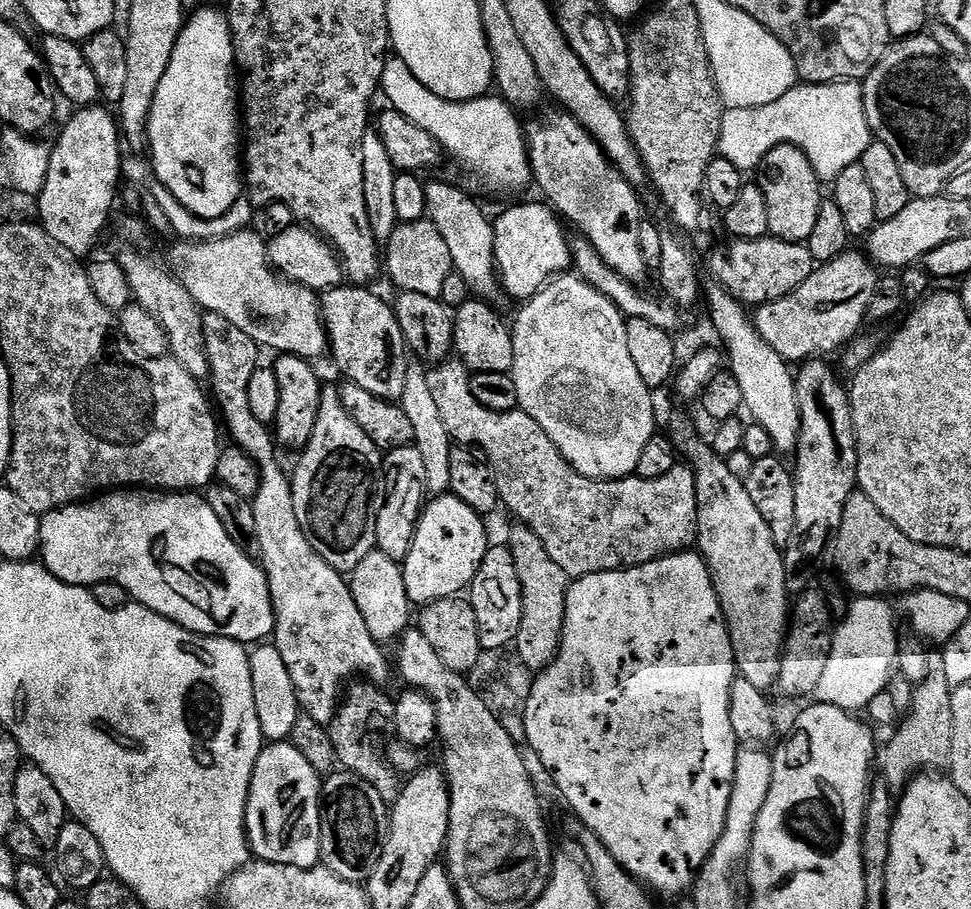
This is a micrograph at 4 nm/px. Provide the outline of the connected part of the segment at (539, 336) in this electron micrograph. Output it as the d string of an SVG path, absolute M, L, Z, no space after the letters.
M561 274L549 280L521 308L524 309L520 312L520 324L511 325L514 362L510 373L514 382L514 390L518 390L519 411L534 418L534 422L538 422L538 426L542 426L542 430L546 430L550 442L554 442L554 446L558 446L562 458L566 458L566 462L570 462L570 466L574 466L574 470L578 470L578 474L595 480L621 480L624 476L633 475L638 466L638 457L642 455L642 449L645 448L646 442L650 442L652 436L657 435L658 428L656 428L656 408L652 405L653 389L648 388L646 382L642 382L642 378L630 358L630 346L626 343L628 321L624 313L616 309L614 302L610 302L610 298L606 298L606 294L594 290L594 286L590 286L576 274Z

